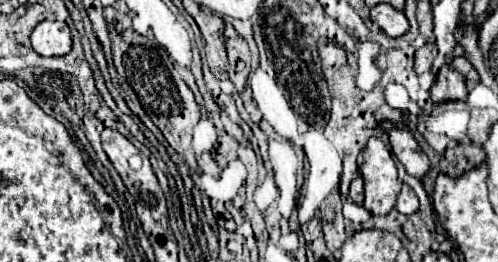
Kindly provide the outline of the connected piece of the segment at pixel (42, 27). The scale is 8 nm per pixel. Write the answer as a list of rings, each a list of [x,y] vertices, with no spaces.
[[[42,21],[32,33],[32,47],[42,57],[64,57],[72,49],[70,29],[64,21]]]

